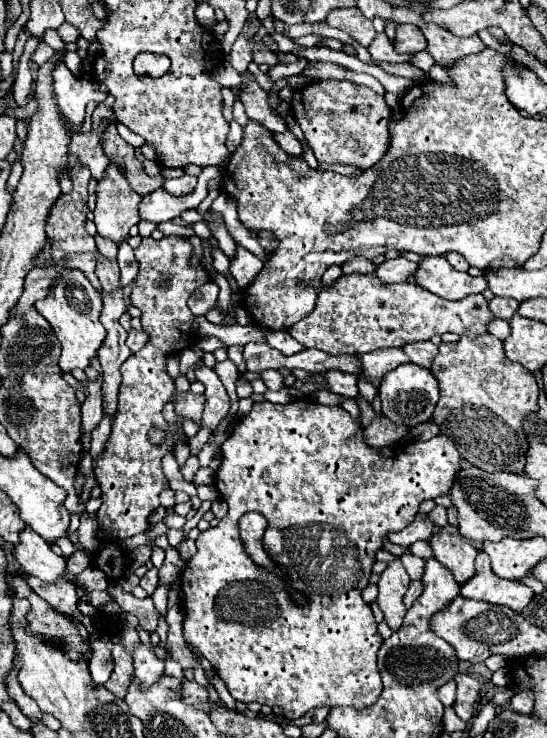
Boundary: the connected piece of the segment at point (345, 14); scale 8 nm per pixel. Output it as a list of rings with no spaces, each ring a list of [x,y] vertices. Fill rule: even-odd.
[[[356,7],[330,11],[330,15],[326,17],[326,23],[332,25],[332,27],[338,27],[342,31],[346,31],[348,35],[352,35],[364,47],[368,47],[368,43],[376,37],[376,31],[372,27],[372,21],[366,19],[360,13],[360,9],[356,9]]]

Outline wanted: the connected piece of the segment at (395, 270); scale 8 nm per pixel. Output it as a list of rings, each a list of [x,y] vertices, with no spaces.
[[[398,257],[398,259],[390,259],[390,261],[380,263],[372,275],[376,275],[384,283],[402,283],[408,277],[412,277],[416,267],[418,267],[416,263],[410,263],[402,257]]]

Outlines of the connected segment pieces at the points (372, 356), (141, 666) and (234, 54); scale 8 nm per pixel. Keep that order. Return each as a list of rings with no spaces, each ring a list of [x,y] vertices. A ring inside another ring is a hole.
[[[376,349],[376,351],[370,351],[370,353],[362,353],[362,355],[356,355],[358,361],[360,361],[360,373],[358,377],[364,377],[364,379],[380,379],[384,373],[388,373],[390,369],[402,365],[402,363],[408,363],[408,357],[402,353],[402,349]]]
[[[140,645],[132,657],[134,677],[138,679],[138,685],[142,685],[142,689],[148,689],[154,681],[158,681],[158,675],[164,673],[164,663],[158,661],[158,657],[144,645]]]
[[[238,35],[238,39],[236,39],[234,45],[232,45],[230,55],[226,57],[226,61],[228,61],[238,73],[244,73],[244,71],[248,69],[248,63],[252,61],[252,43],[250,43],[250,37]]]

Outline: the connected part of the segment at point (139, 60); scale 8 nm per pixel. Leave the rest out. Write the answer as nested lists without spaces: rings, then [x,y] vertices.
[[[140,53],[134,59],[134,73],[136,75],[150,75],[150,77],[162,77],[170,69],[170,59],[166,55],[154,55],[154,53]]]

